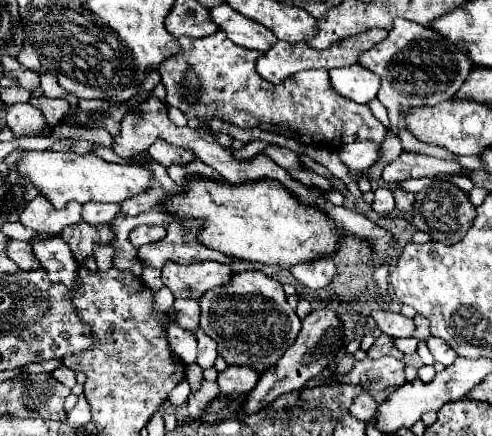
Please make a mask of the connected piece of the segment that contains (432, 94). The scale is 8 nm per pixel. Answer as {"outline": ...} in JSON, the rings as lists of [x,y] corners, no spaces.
{"outline":[[[396,19],[392,31],[388,33],[388,39],[368,49],[360,57],[360,65],[382,79],[378,99],[388,111],[394,135],[398,135],[398,129],[406,125],[404,119],[412,107],[432,107],[436,103],[452,99],[472,69],[472,61],[450,39],[428,27],[420,27],[418,23],[408,23],[404,19]]]}

